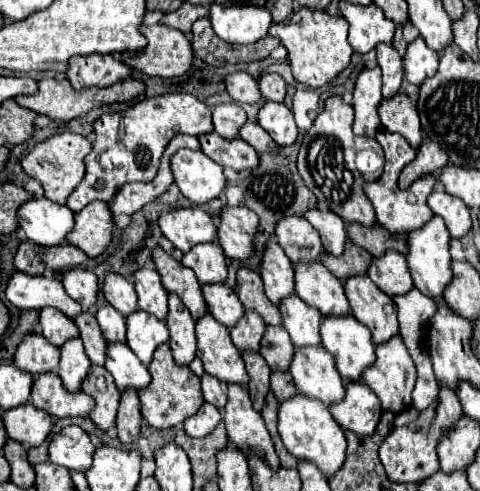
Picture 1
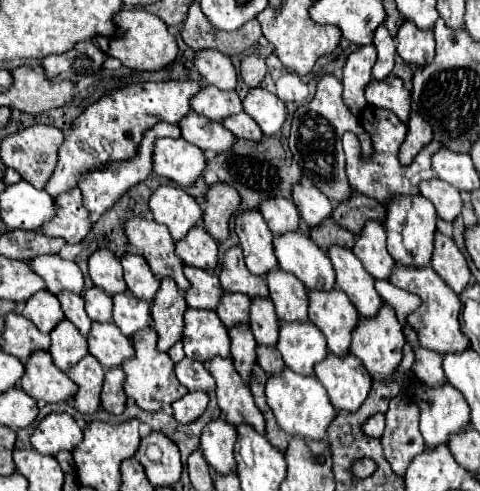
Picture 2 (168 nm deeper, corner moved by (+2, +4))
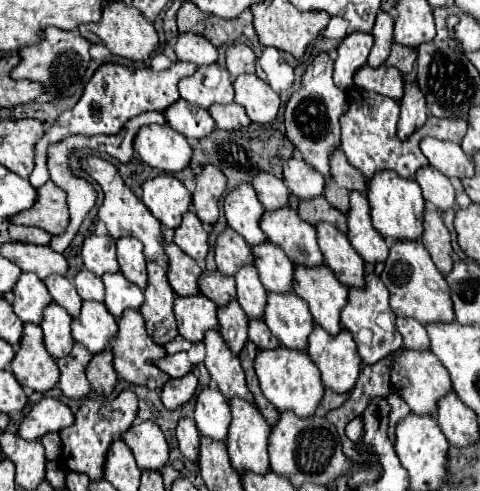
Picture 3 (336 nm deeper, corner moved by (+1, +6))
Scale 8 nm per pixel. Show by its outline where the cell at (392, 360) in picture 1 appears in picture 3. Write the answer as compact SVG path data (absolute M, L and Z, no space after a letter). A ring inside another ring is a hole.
M365 264L365 286L363 288L349 288L349 298L345 308L341 310L343 326L353 334L359 356L365 364L375 364L377 360L385 358L387 354L401 348L403 340L395 328L395 314L389 306L389 292L381 278L375 274L373 264Z

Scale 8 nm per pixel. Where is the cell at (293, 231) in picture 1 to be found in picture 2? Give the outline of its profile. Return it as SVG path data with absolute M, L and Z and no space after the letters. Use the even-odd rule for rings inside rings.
M270 198L260 206L260 212L268 224L268 228L280 236L286 232L298 232L300 230L300 216L296 206L286 198Z

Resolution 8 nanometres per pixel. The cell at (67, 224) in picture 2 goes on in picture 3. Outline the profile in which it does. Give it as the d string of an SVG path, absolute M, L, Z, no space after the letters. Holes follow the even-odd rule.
M51 182L37 188L37 200L29 210L23 210L11 218L13 224L37 226L49 234L61 234L69 222L69 210L65 194Z

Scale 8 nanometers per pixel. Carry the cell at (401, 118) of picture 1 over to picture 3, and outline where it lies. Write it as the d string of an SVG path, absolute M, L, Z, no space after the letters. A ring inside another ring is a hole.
M361 66L361 72L355 72L353 76L355 86L363 90L371 90L377 94L385 94L393 100L401 100L403 96L403 76L397 68L391 66L381 66L381 68L371 68L371 66Z

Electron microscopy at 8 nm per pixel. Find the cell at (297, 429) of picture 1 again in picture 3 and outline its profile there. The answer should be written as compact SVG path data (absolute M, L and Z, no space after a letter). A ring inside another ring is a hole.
M285 346L275 350L259 350L255 358L255 372L265 398L273 402L279 412L291 410L297 416L313 416L323 398L323 384L317 366L311 356L307 356L307 350L293 350Z

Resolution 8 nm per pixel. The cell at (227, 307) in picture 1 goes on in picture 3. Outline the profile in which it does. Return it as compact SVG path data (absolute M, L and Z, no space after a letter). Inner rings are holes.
M163 240L165 254L169 258L169 268L167 268L167 280L177 296L193 296L199 294L197 288L197 276L201 274L199 264L189 258L181 248L177 248L175 242Z

